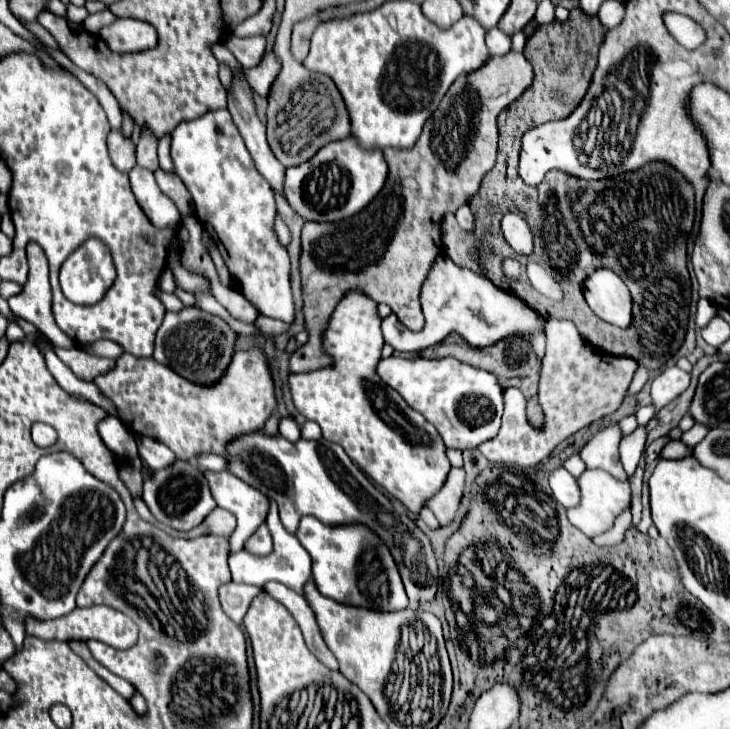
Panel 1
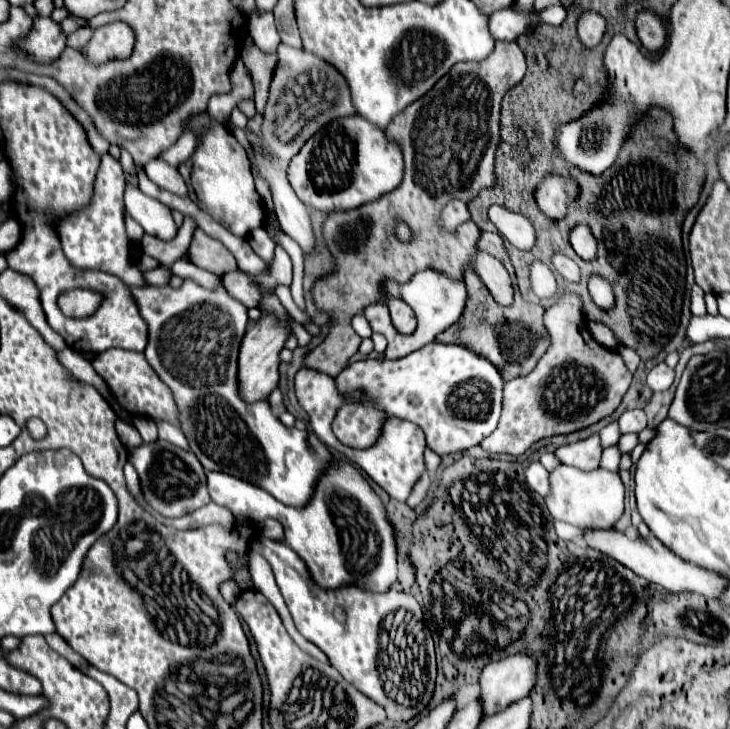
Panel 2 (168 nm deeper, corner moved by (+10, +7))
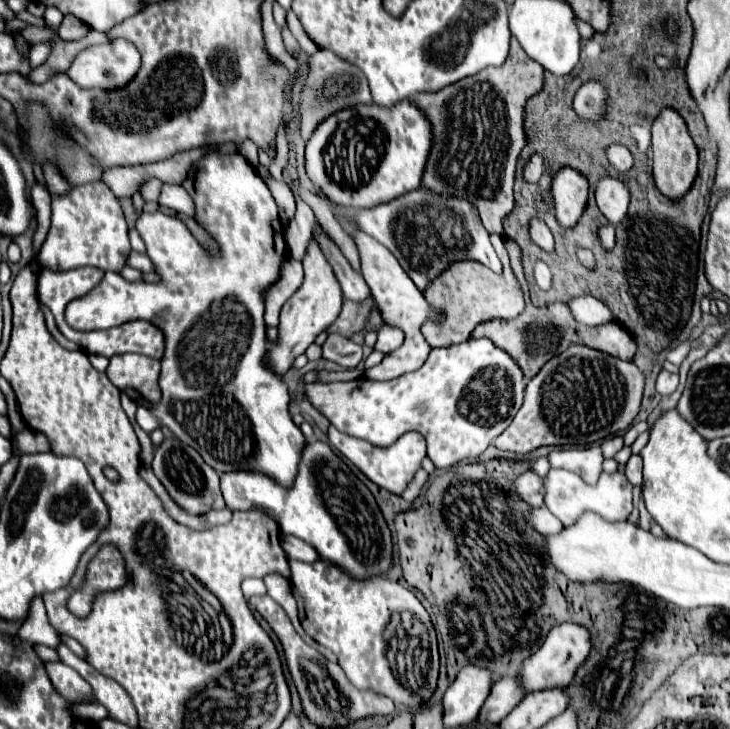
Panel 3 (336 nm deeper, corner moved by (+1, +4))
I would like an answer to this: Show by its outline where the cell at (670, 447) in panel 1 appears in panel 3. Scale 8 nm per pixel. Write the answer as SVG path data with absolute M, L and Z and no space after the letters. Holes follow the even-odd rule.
M631 455L631 459L627 461L627 467L625 467L625 477L629 479L631 485L641 485L641 457L639 455Z

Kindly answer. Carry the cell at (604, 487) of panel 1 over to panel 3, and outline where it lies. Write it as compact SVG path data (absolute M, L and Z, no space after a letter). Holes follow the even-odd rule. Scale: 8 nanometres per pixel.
M551 469L543 477L545 487L545 505L547 509L567 527L577 521L577 517L585 511L595 511L607 521L627 521L627 517L633 511L631 503L631 483L623 473L601 473L599 481L595 485L587 485L579 475L573 475L565 469Z

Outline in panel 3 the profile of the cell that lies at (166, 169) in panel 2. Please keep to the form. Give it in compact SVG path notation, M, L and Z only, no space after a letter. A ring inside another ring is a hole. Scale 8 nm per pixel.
M149 181L149 183L145 183L145 185L141 187L141 197L143 197L143 201L157 201L161 185L163 185L161 181Z

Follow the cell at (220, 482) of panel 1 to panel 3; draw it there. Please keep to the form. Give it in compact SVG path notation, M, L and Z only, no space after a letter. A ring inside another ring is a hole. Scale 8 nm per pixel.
M323 441L305 443L305 447L301 451L301 463L299 463L297 477L289 489L281 487L277 481L273 481L267 475L261 475L259 471L233 471L233 473L221 475L221 491L223 491L225 503L231 511L263 509L271 519L277 521L277 525L283 533L307 541L309 545L313 545L319 551L319 555L323 559L339 565L343 571L351 573L357 579L385 575L387 569L391 567L391 533L389 533L389 527L387 527L371 491L353 475L353 471L343 463L343 459L337 457L331 451L331 447Z

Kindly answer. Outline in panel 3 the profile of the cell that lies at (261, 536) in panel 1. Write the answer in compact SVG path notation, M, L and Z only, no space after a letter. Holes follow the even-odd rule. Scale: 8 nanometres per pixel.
M319 559L315 563L305 561L289 561L291 565L291 589L293 597L299 605L299 619L303 629L321 645L329 647L337 659L349 681L359 689L371 689L383 695L389 695L397 703L401 703L401 683L391 673L389 661L385 657L387 645L383 645L383 629L389 625L393 613L410 611L429 631L429 671L431 675L431 693L437 685L439 675L439 653L435 629L429 621L427 611L419 603L419 599L407 587L387 579L387 577L369 577L369 579L353 579L349 573L341 571L327 559Z

